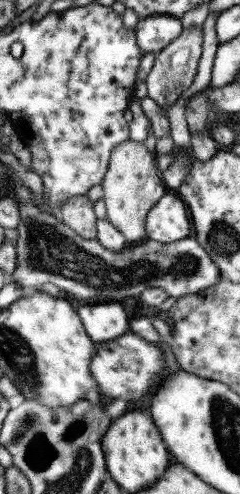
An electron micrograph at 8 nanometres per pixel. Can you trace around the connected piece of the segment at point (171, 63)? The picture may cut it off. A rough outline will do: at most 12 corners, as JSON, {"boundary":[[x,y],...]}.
{"boundary":[[182,27],[157,52],[147,96],[170,107],[191,85],[201,29]]}

